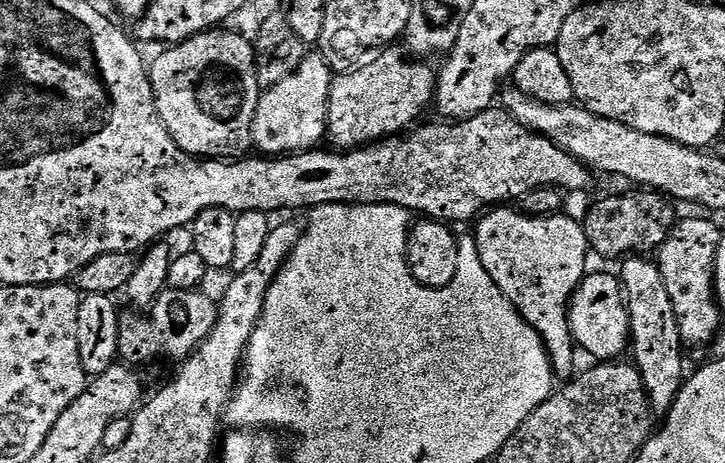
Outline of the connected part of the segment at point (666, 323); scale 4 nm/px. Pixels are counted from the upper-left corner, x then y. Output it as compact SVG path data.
M633 254L619 265L618 279L624 289L624 305L628 307L630 322L630 360L638 374L642 374L642 384L646 386L648 405L657 417L667 417L672 411L678 394L684 389L684 355L686 349L678 334L678 318L674 318L674 302L662 282L659 263L650 261L640 254Z

